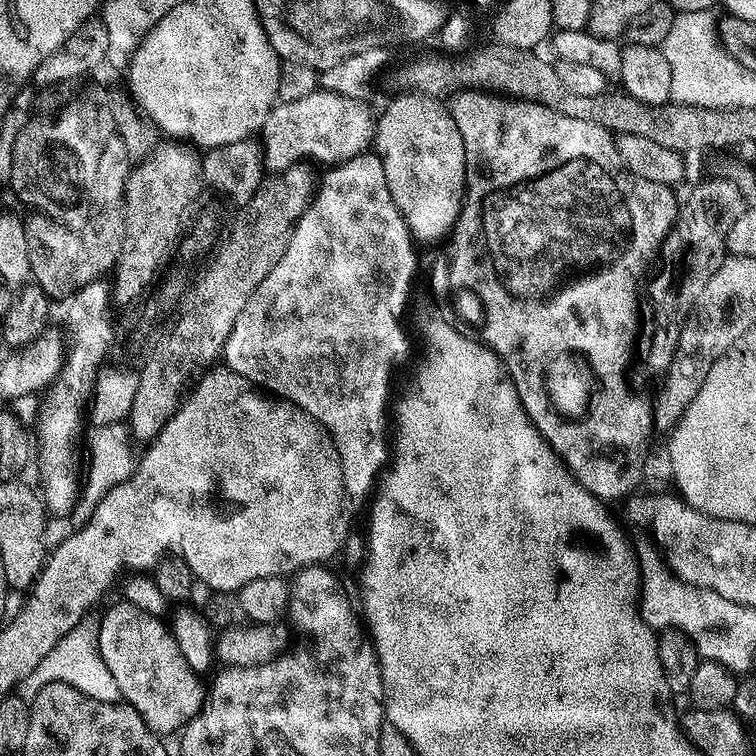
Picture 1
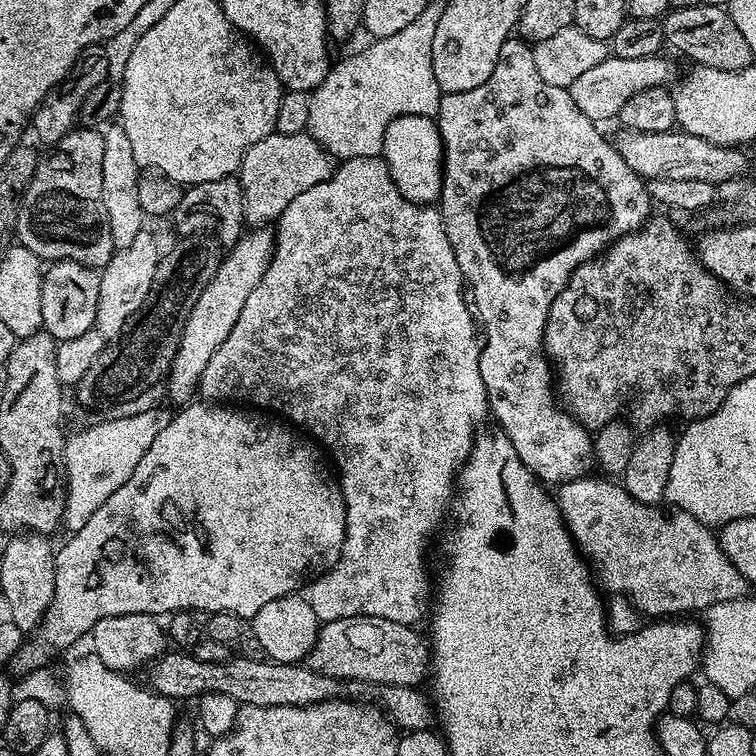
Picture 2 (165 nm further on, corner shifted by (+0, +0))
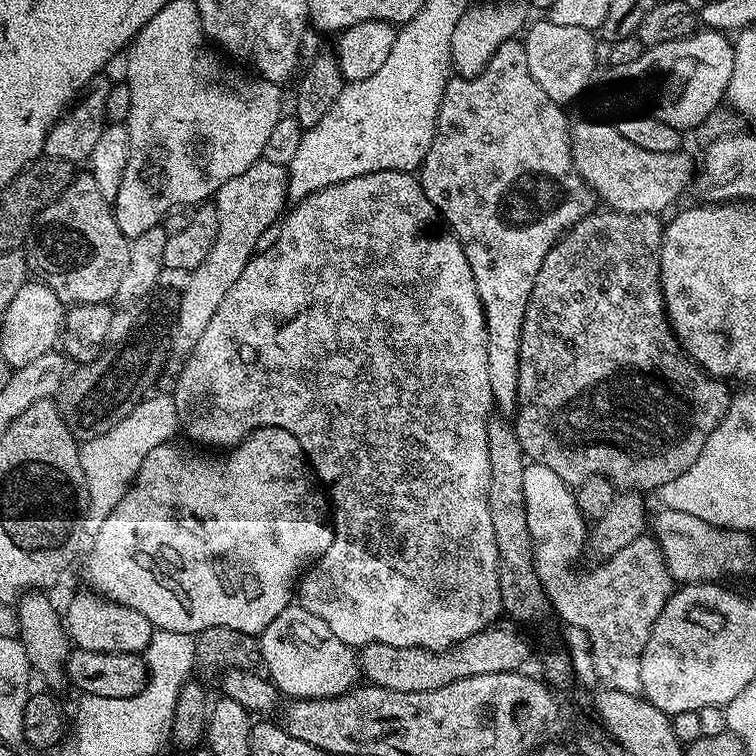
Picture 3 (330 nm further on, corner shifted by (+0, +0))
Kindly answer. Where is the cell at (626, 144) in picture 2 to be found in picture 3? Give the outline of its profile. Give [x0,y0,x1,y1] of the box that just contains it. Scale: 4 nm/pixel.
[570,120,694,214]

